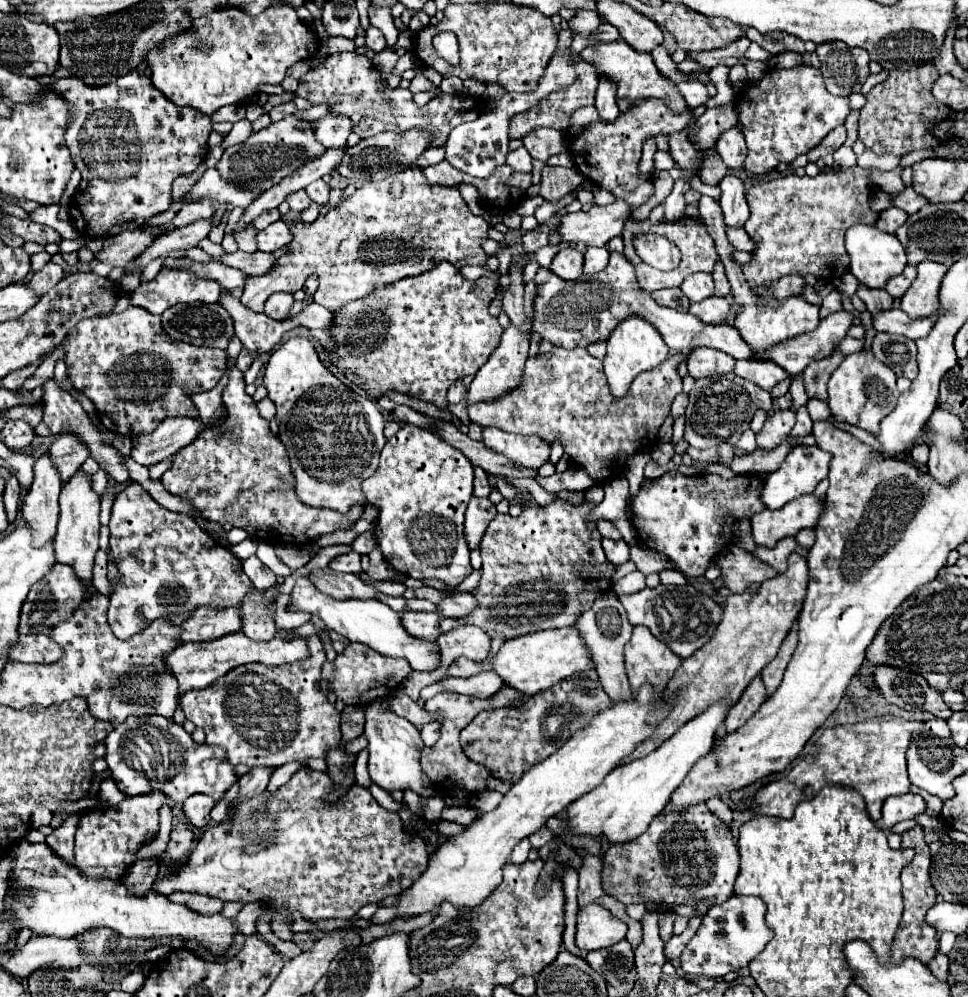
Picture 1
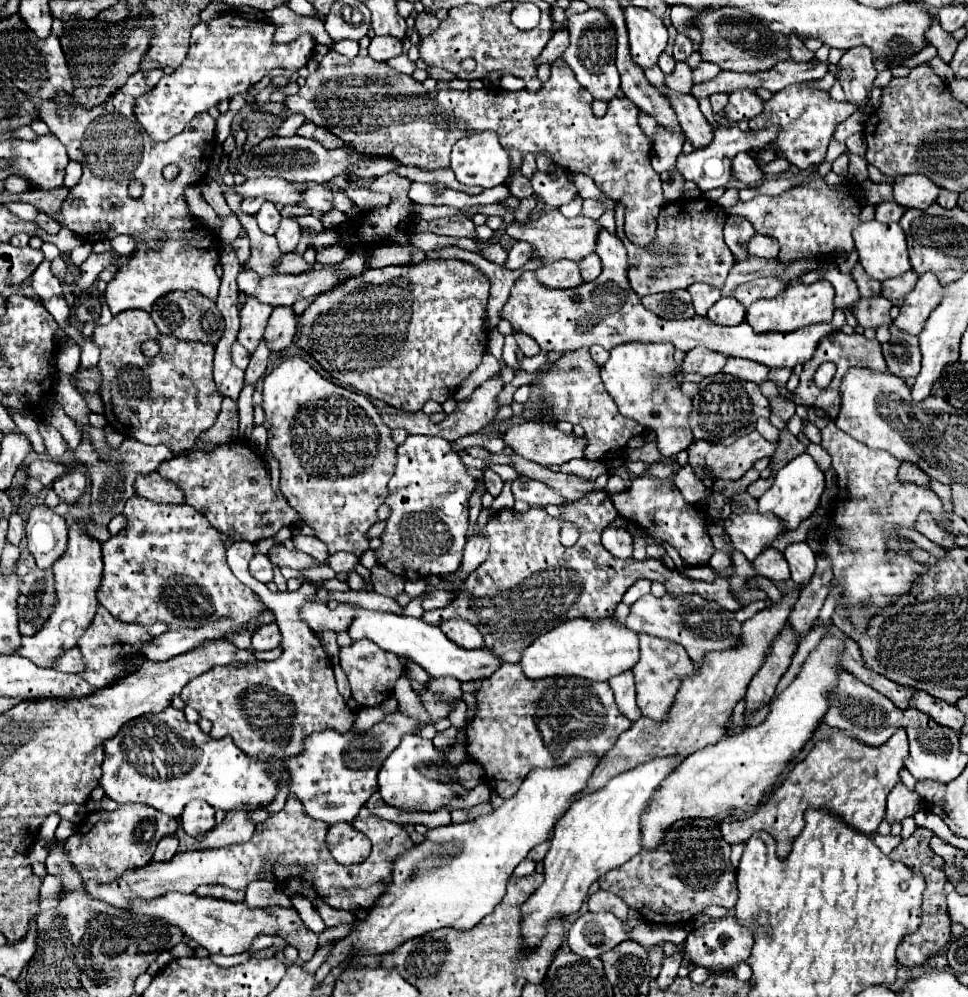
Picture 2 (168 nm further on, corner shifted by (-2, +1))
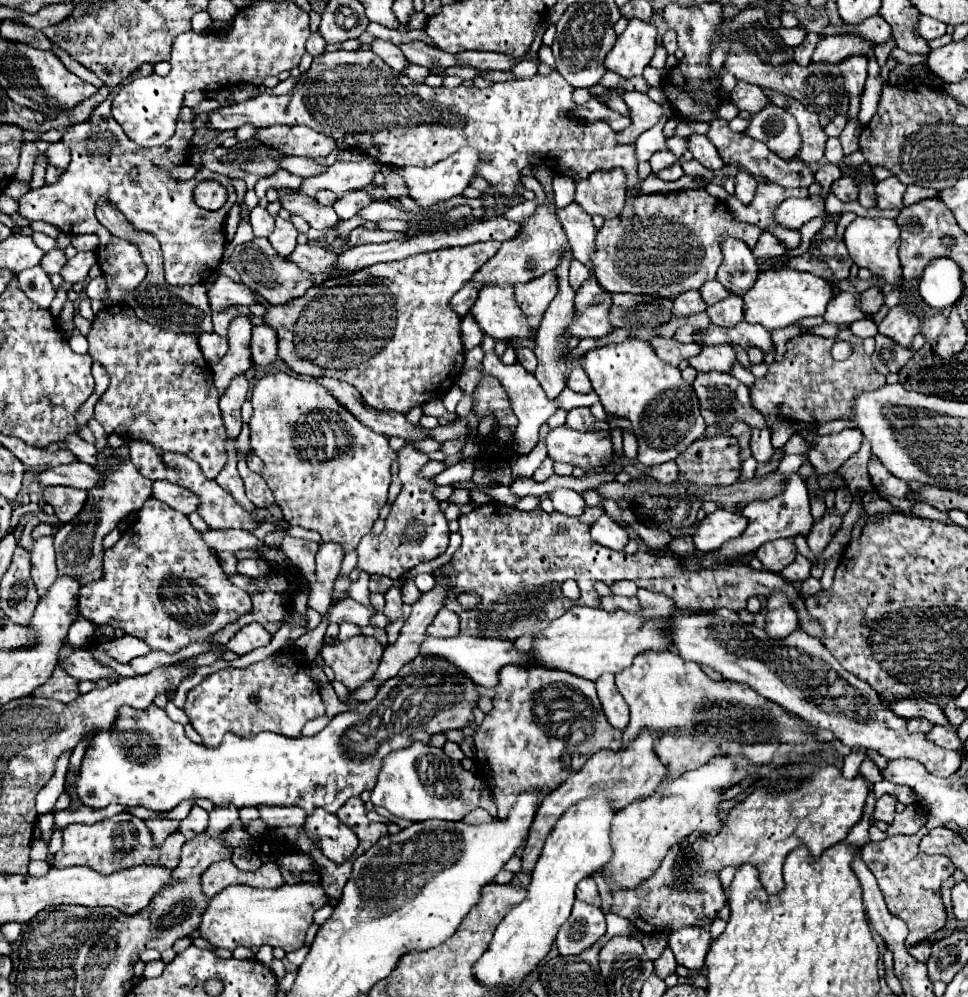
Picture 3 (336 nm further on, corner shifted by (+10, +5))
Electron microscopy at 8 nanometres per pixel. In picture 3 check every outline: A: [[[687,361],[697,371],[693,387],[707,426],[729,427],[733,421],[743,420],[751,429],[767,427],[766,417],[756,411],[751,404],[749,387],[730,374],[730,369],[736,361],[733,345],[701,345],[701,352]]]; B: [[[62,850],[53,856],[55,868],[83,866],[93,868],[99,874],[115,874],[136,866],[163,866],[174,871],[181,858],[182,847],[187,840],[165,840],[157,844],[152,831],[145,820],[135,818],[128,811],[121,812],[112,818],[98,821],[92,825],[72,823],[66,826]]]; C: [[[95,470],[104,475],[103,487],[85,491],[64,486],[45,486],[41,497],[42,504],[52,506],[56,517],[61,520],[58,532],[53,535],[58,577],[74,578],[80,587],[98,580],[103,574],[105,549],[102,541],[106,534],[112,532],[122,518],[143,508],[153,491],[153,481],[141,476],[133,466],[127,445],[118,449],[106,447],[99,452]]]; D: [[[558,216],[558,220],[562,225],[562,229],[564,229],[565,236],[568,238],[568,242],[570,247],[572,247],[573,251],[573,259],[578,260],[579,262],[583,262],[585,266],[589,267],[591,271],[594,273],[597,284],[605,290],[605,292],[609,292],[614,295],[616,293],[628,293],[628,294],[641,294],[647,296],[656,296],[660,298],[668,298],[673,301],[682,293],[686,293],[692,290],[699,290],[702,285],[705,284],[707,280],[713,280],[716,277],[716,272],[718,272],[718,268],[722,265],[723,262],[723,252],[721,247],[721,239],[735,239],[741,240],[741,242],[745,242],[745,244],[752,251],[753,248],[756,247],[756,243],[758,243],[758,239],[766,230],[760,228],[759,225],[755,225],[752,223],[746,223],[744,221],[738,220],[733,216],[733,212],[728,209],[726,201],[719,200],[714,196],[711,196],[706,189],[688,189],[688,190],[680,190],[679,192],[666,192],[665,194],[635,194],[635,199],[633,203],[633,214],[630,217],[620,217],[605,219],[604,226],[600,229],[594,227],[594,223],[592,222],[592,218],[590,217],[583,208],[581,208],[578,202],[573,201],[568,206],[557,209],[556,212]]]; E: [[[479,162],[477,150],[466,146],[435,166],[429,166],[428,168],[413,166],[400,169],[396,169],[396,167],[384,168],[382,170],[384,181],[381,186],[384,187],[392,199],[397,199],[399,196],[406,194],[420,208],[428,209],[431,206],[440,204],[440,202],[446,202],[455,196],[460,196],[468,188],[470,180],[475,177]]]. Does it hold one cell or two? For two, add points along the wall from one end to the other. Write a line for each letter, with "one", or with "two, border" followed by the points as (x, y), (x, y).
A: two, border (697, 372), (713, 369), (729, 373)
B: one
C: two, border (87, 491), (86, 499), (72, 521), (61, 524)
D: two, border (597, 229), (594, 238), (594, 250), (590, 257), (590, 267)
E: two, border (398, 169), (397, 173), (403, 180), (409, 194)

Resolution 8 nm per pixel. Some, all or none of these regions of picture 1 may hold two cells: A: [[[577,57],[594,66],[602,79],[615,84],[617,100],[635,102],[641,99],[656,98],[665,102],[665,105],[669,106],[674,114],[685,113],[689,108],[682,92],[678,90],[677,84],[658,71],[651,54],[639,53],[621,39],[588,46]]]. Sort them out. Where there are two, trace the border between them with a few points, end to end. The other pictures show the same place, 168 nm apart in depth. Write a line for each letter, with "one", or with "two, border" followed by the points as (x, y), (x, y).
A: one

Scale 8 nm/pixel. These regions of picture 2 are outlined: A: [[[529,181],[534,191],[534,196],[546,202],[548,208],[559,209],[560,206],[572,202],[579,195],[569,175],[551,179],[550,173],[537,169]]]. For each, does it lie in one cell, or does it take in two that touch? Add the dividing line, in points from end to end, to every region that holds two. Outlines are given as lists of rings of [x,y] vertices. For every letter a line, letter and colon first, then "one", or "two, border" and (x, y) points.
A: one

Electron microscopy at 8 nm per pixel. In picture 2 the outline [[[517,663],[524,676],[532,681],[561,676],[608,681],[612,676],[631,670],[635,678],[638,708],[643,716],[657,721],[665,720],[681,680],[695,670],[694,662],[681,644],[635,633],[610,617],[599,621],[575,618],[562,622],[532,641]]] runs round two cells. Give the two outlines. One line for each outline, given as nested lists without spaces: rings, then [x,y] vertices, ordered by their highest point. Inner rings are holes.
[[[584,618],[567,620],[549,632],[541,634],[523,650],[518,665],[528,680],[549,677],[581,677],[593,681],[608,681],[625,670],[631,670],[639,660],[638,633],[611,618],[590,621]]]
[[[638,633],[638,641],[639,660],[631,669],[635,678],[638,708],[643,716],[662,721],[672,705],[681,680],[694,672],[695,665],[681,644],[644,633]]]

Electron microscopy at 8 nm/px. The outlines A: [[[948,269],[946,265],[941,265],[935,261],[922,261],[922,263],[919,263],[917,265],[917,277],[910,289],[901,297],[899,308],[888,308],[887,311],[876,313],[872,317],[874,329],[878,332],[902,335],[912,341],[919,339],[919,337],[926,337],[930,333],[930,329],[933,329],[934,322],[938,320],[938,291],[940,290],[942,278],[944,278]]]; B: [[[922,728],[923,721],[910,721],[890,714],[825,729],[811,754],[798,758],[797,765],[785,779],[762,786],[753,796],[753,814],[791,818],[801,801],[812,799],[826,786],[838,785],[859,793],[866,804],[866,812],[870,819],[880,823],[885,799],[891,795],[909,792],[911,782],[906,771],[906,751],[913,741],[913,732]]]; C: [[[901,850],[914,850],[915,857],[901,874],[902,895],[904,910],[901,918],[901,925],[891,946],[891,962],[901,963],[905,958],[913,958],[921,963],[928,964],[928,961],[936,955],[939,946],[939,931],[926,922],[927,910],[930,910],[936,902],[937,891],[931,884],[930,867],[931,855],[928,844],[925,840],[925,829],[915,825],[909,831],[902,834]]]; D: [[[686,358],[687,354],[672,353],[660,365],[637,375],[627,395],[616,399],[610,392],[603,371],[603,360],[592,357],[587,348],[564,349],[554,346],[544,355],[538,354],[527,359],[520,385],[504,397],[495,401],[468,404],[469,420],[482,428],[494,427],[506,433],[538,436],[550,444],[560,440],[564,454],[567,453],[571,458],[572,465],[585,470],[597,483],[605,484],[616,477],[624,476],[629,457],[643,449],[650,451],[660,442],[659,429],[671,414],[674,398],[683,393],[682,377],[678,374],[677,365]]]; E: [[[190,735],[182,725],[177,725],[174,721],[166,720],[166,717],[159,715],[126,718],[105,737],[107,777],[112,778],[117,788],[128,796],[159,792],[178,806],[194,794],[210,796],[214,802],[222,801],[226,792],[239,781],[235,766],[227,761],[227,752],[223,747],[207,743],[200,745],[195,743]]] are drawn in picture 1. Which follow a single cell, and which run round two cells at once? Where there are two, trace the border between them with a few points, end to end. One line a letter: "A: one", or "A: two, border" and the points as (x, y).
A: two, border (898, 308), (915, 319), (936, 312)
B: one
C: one
D: one
E: one

